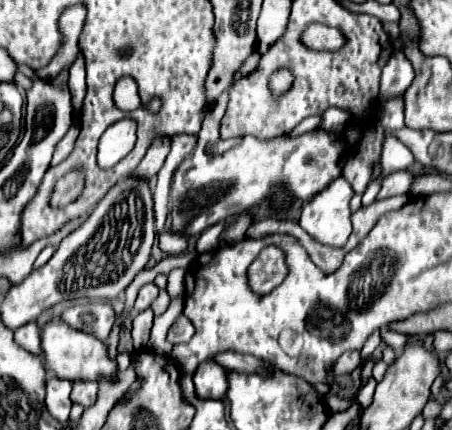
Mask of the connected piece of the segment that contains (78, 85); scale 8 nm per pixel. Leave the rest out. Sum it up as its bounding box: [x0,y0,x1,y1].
[68,51,86,111]

